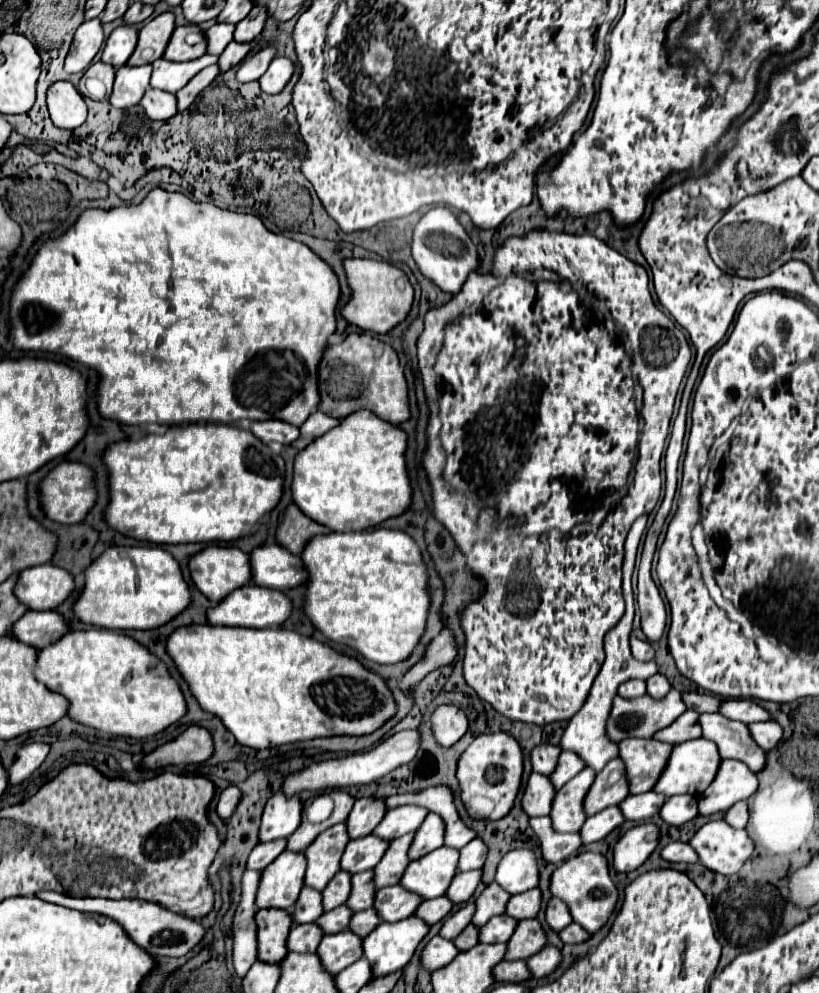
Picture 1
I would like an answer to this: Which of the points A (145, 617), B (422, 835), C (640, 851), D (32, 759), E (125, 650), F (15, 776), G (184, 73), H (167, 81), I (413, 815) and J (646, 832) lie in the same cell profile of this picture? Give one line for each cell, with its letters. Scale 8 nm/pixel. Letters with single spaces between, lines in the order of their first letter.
A
B
C J
D F
E
G H
I

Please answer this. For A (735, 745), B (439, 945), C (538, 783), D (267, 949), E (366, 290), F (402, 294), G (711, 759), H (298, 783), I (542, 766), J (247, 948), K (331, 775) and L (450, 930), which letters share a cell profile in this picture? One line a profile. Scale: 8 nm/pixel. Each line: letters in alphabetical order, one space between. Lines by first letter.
A
B
C
D
E F
G
H K
I
J
L

